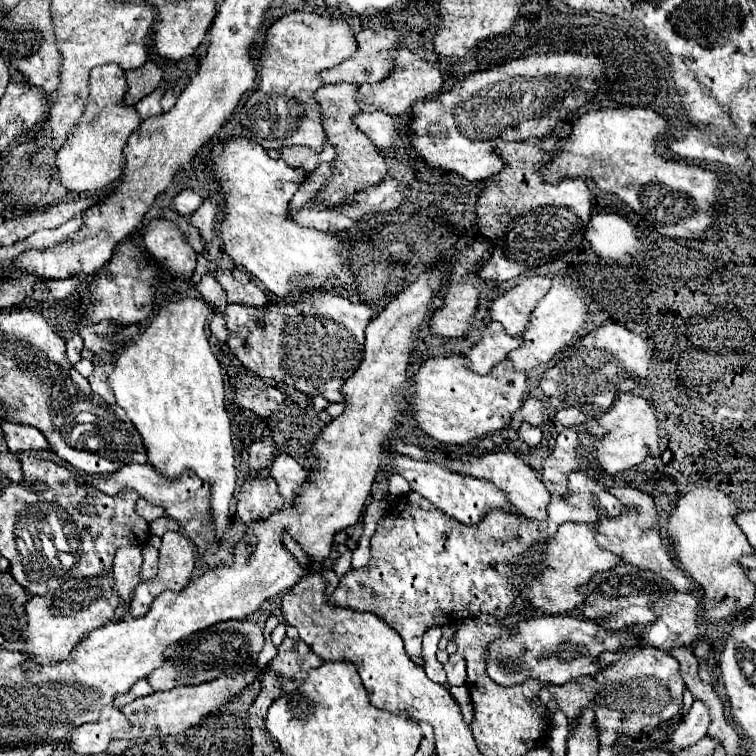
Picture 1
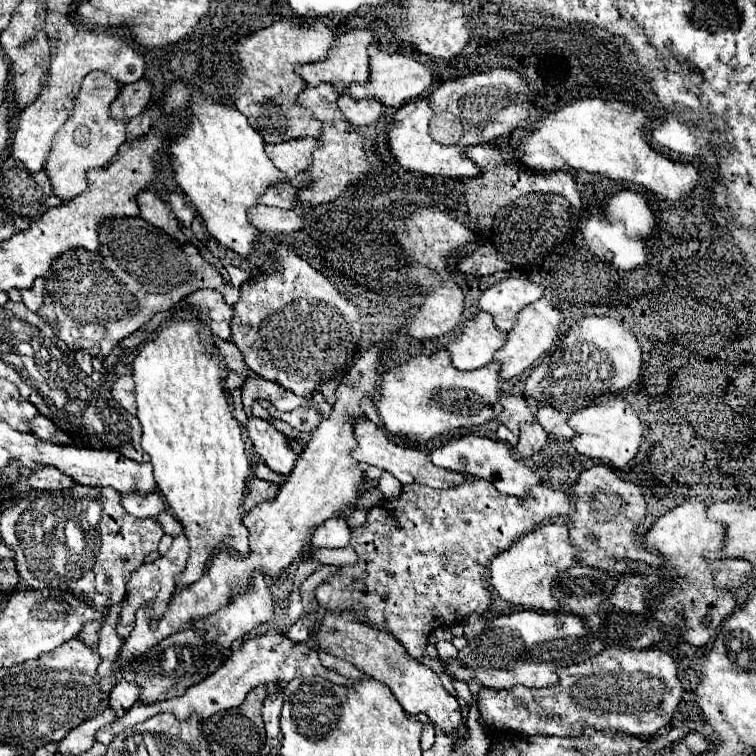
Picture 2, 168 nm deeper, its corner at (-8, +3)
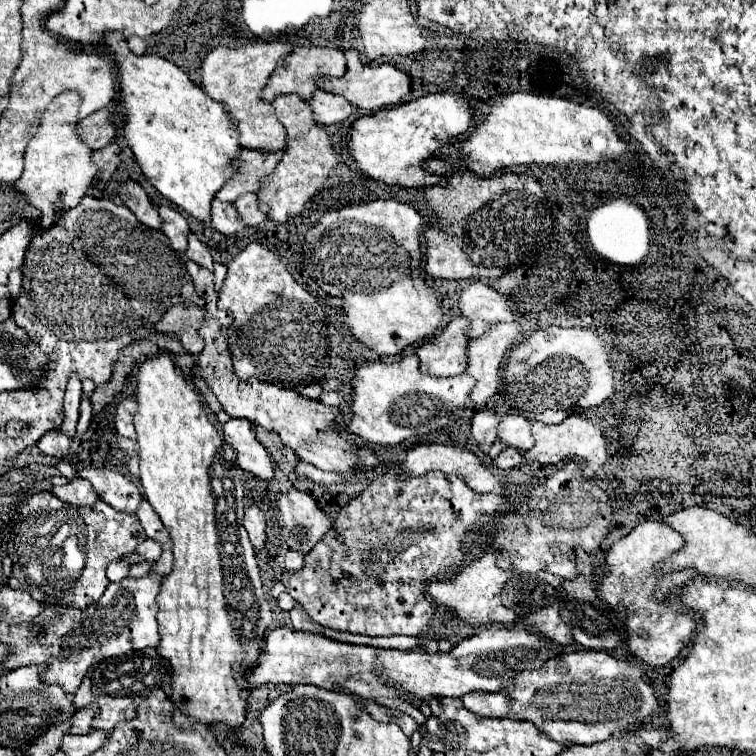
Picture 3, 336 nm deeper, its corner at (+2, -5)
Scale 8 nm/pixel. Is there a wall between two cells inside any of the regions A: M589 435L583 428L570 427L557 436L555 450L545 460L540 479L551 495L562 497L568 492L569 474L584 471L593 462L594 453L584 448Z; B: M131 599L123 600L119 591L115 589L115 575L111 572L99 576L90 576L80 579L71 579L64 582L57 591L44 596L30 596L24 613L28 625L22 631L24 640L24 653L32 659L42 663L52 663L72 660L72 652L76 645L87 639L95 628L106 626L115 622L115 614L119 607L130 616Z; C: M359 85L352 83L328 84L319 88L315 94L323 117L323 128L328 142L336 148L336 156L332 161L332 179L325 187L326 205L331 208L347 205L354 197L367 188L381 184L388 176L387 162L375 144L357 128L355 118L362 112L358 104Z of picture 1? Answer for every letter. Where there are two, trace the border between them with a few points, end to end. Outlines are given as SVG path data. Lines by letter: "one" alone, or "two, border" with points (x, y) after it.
A: one
B: one
C: one

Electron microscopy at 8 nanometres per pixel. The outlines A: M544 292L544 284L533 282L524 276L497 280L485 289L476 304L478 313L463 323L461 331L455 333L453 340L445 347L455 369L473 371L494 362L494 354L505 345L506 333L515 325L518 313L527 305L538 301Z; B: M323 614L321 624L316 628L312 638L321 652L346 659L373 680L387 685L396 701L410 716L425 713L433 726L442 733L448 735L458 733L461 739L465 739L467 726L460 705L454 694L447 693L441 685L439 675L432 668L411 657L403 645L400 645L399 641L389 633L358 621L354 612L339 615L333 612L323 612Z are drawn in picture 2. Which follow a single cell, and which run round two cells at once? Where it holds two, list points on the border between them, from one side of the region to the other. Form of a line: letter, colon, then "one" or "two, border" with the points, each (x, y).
A: two, border (479, 310), (486, 311), (490, 315), (492, 322), (505, 333)
B: one

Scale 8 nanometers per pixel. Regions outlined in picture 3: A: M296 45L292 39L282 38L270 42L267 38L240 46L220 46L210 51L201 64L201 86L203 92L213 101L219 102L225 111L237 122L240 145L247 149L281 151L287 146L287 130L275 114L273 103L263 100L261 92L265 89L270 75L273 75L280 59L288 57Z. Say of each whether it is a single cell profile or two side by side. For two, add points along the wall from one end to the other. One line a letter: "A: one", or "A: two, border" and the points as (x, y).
A: one

